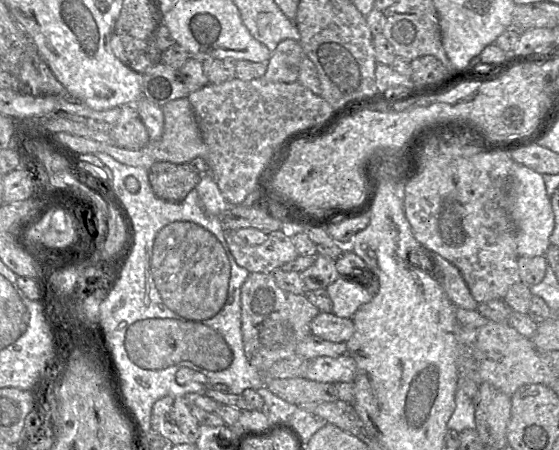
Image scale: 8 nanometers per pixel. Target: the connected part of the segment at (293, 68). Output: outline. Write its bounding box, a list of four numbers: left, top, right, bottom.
[263,39,306,82]

